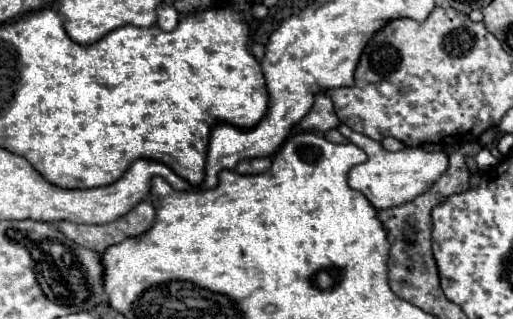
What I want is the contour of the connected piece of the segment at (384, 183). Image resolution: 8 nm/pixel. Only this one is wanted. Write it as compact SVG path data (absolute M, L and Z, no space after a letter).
M340 123L338 131L344 133L350 143L358 145L368 155L366 163L360 163L350 171L348 183L352 189L362 191L376 209L398 207L414 201L414 197L426 193L426 189L430 189L430 185L434 185L434 181L438 181L438 177L448 169L448 153L442 149L430 151L424 147L404 147L396 153L390 153L378 141L352 131L346 123Z

